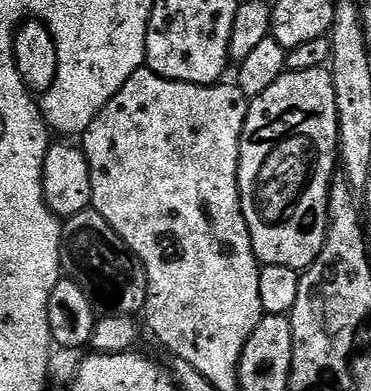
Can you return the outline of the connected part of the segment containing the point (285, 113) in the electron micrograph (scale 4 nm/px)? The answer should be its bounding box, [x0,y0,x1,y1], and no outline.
[237,68,339,271]

